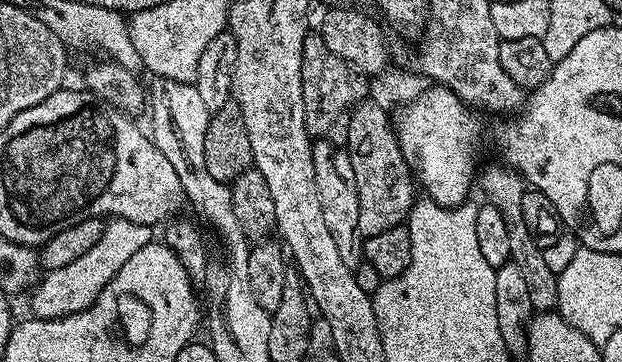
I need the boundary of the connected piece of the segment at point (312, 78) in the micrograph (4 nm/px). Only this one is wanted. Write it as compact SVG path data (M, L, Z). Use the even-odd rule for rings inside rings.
M309 33L301 53L301 81L303 82L303 100L305 101L305 125L315 139L328 141L346 140L351 114L355 106L368 98L368 76L359 74L337 53L331 52L318 33Z

